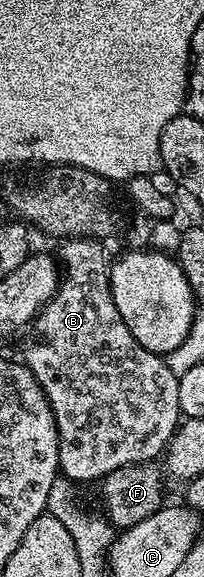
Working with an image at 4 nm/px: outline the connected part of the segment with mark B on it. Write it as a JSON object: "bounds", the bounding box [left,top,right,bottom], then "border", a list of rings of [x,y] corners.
{"bounds":[21,238,181,483],"border":[[[69,238],[58,243],[58,261],[61,263],[61,277],[59,287],[55,290],[55,295],[47,302],[47,305],[35,315],[33,327],[39,333],[39,342],[35,342],[27,351],[21,355],[22,361],[28,370],[37,380],[37,384],[45,392],[45,396],[51,405],[51,411],[55,417],[55,428],[59,433],[59,469],[64,479],[72,483],[91,482],[102,480],[109,472],[113,472],[122,466],[136,466],[142,462],[155,462],[156,459],[166,451],[175,431],[178,430],[181,421],[179,413],[179,401],[177,400],[177,388],[179,387],[179,375],[174,374],[160,355],[151,354],[125,328],[125,320],[121,320],[121,312],[117,312],[117,304],[113,304],[111,295],[111,262],[107,254],[103,251],[102,241],[95,238]]]}

